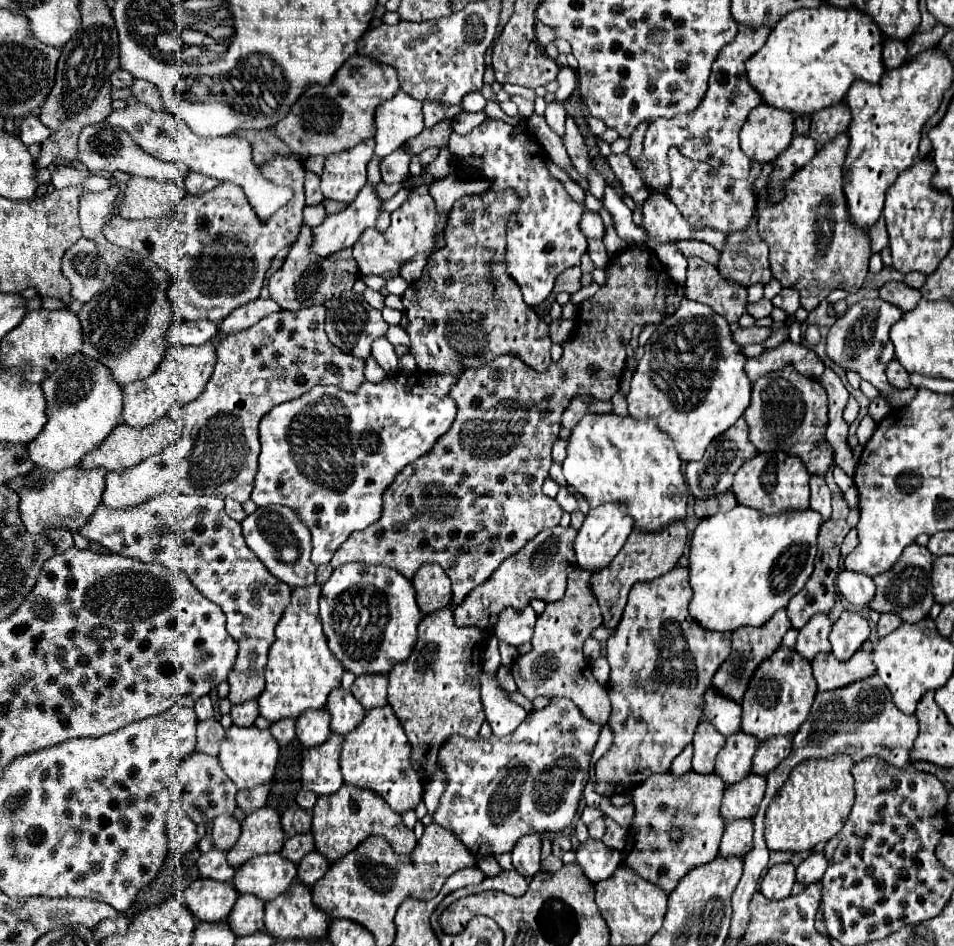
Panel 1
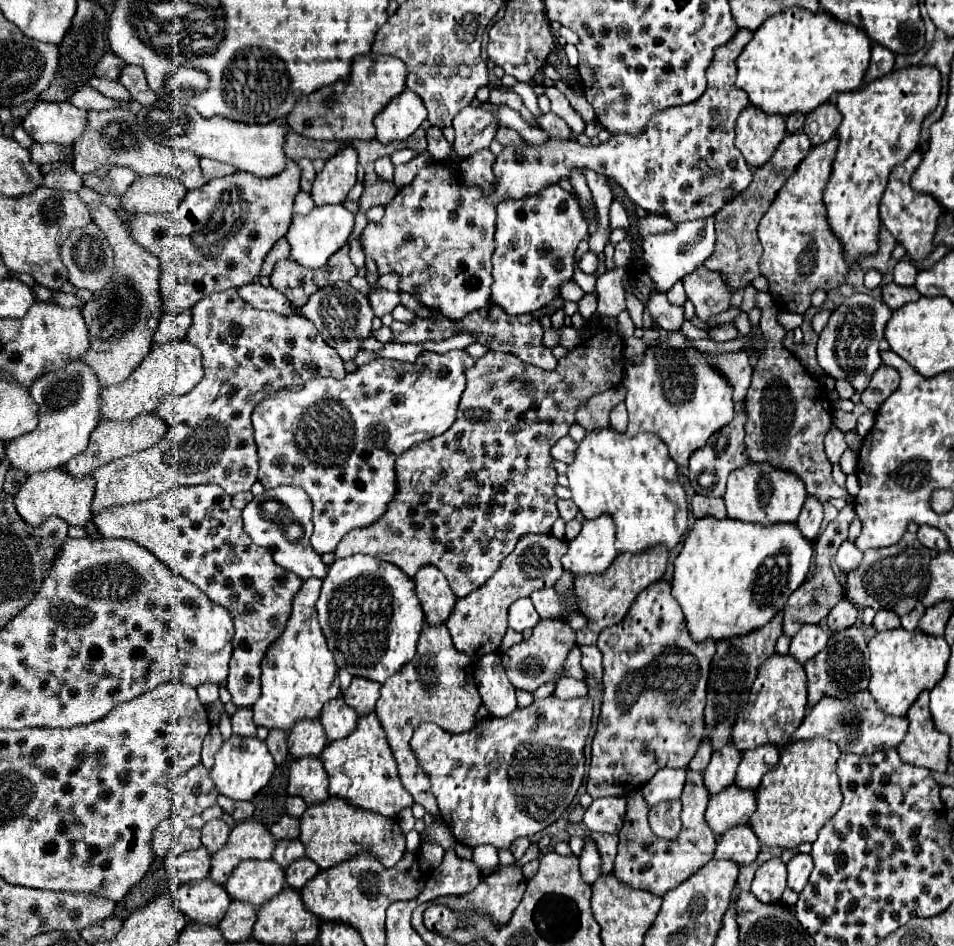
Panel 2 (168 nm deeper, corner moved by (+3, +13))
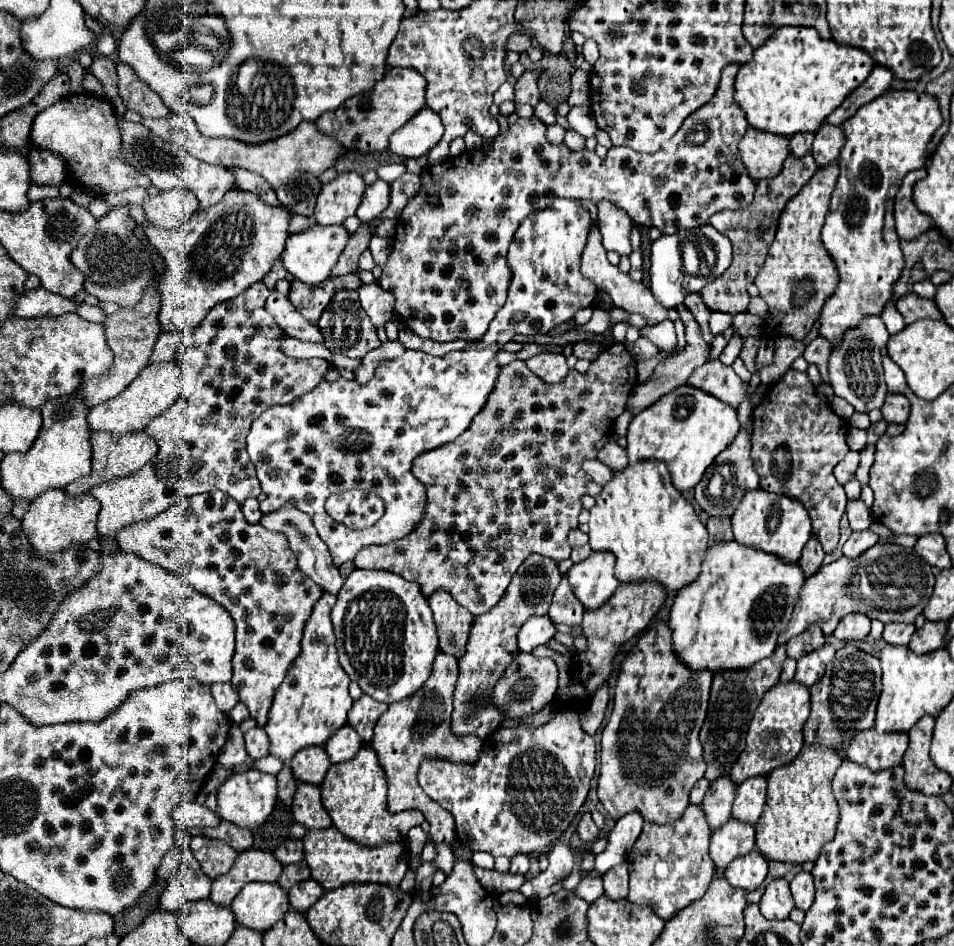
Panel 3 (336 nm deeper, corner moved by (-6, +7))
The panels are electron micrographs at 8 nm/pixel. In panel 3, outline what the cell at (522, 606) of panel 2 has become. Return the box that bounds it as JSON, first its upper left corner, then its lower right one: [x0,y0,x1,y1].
[517,616,557,652]

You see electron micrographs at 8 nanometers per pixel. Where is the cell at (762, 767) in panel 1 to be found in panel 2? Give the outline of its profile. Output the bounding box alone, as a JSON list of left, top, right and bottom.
[736,744,780,788]

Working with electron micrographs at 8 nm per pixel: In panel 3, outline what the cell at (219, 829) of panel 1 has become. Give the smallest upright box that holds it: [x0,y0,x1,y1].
[191,836,237,880]

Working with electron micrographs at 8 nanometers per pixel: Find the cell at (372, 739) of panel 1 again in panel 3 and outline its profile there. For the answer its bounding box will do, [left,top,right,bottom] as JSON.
[321,744,425,846]

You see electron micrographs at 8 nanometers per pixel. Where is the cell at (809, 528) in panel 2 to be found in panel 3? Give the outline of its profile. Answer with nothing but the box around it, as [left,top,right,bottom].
[799,538,825,578]

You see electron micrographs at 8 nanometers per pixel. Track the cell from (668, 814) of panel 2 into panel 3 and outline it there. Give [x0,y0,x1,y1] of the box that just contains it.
[597,622,713,822]

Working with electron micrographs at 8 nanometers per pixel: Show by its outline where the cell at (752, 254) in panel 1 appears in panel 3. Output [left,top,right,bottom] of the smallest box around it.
[701,154,817,314]

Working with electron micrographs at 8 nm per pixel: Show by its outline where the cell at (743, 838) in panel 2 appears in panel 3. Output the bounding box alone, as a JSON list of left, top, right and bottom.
[725,852,767,892]

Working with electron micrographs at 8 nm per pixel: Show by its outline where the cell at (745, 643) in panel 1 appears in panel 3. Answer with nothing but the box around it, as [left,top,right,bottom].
[701,646,787,782]

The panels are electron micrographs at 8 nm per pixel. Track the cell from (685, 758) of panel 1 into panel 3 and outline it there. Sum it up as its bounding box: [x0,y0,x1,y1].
[595,812,643,872]

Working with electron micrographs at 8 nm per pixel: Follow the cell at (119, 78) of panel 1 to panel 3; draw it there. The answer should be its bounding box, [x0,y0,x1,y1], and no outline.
[89,56,117,100]

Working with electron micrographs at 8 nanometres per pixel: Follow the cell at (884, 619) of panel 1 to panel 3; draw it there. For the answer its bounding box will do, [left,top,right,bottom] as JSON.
[883,622,915,646]

